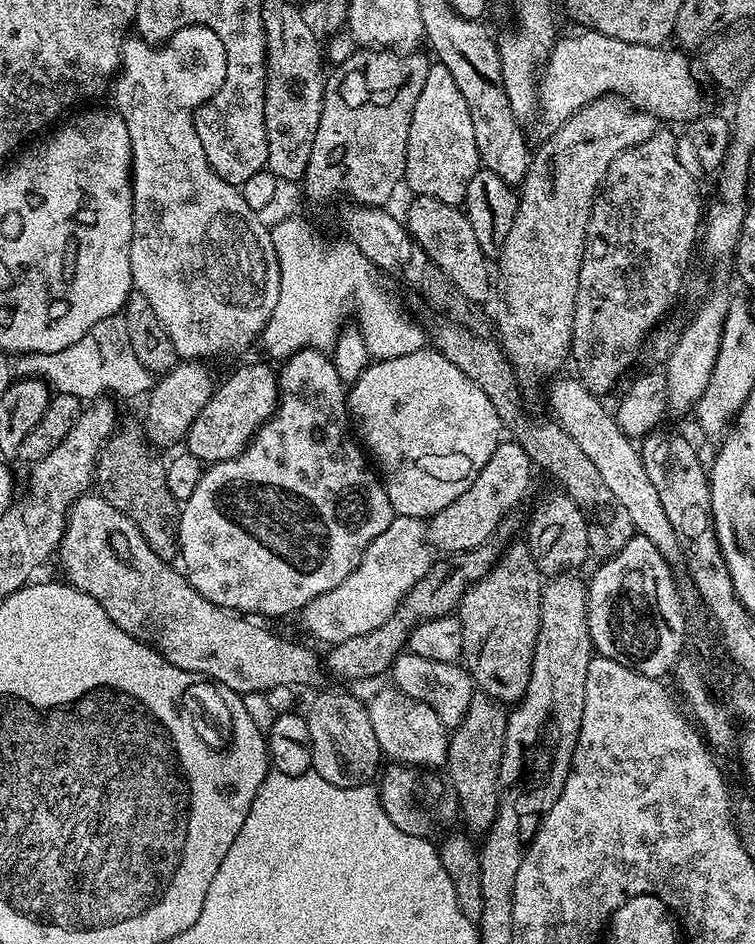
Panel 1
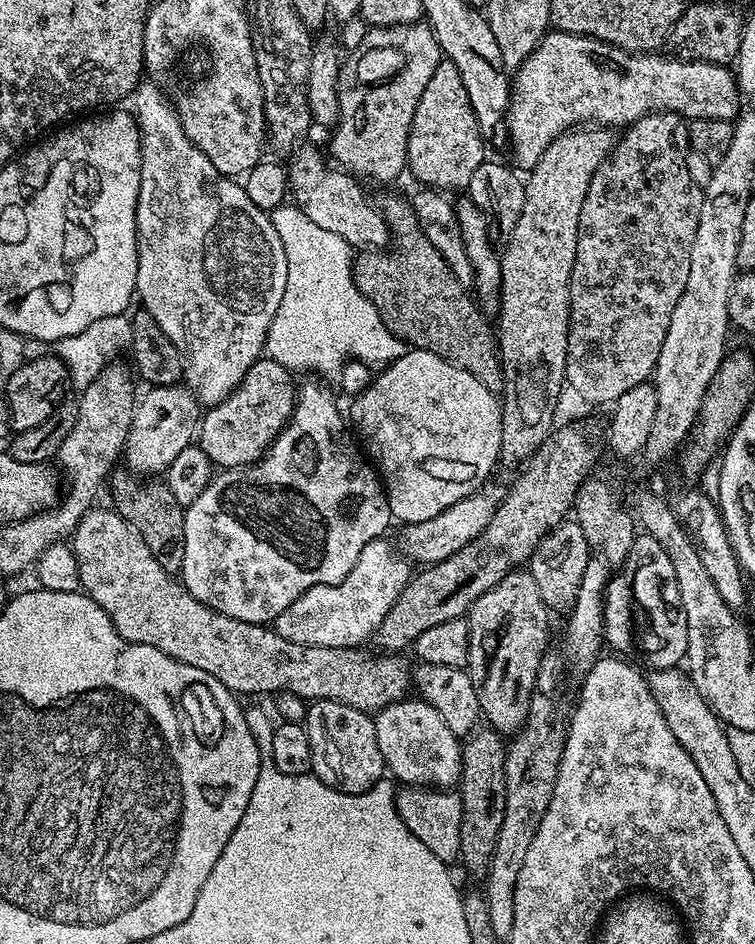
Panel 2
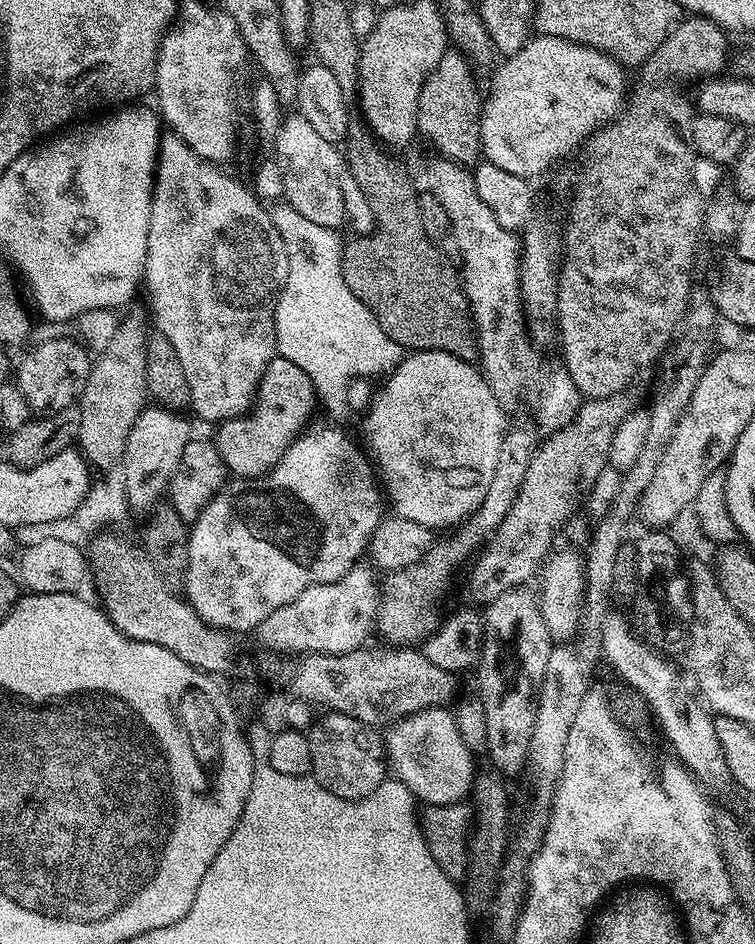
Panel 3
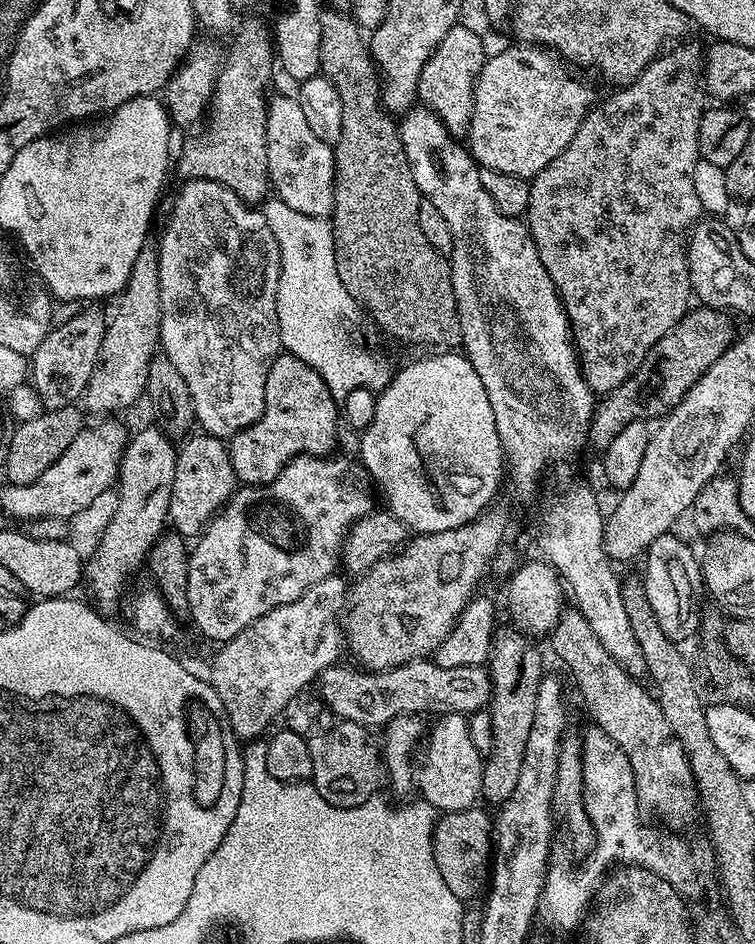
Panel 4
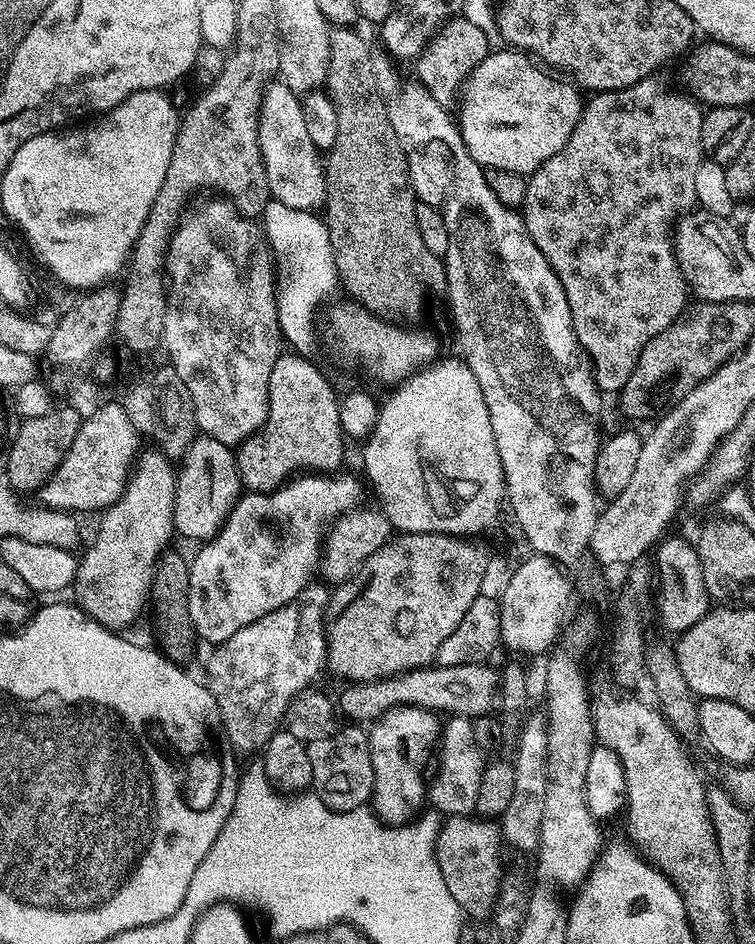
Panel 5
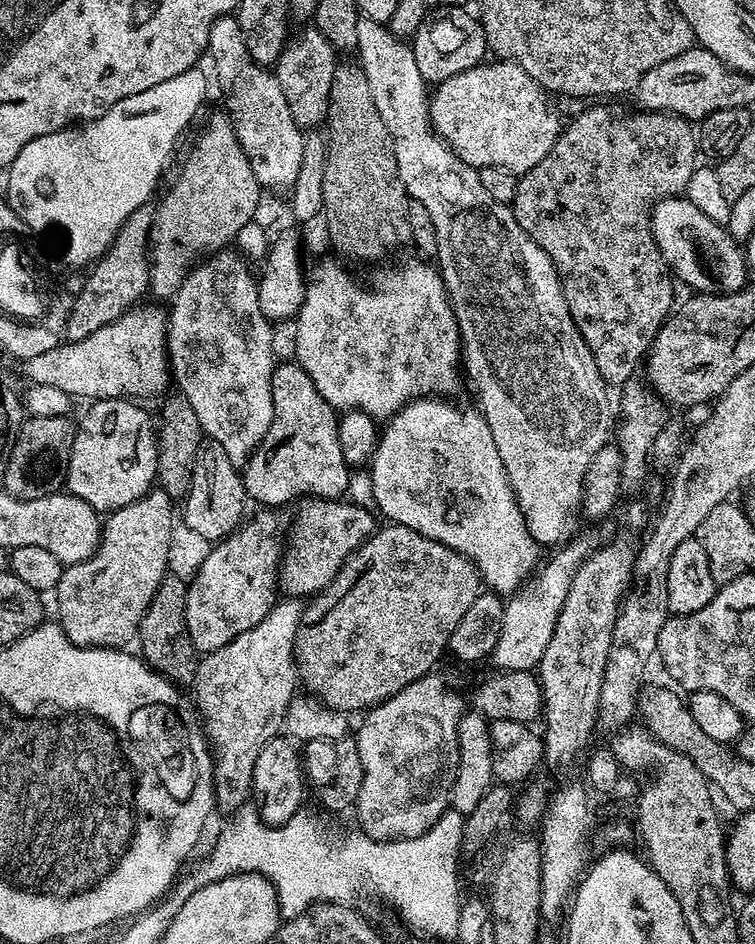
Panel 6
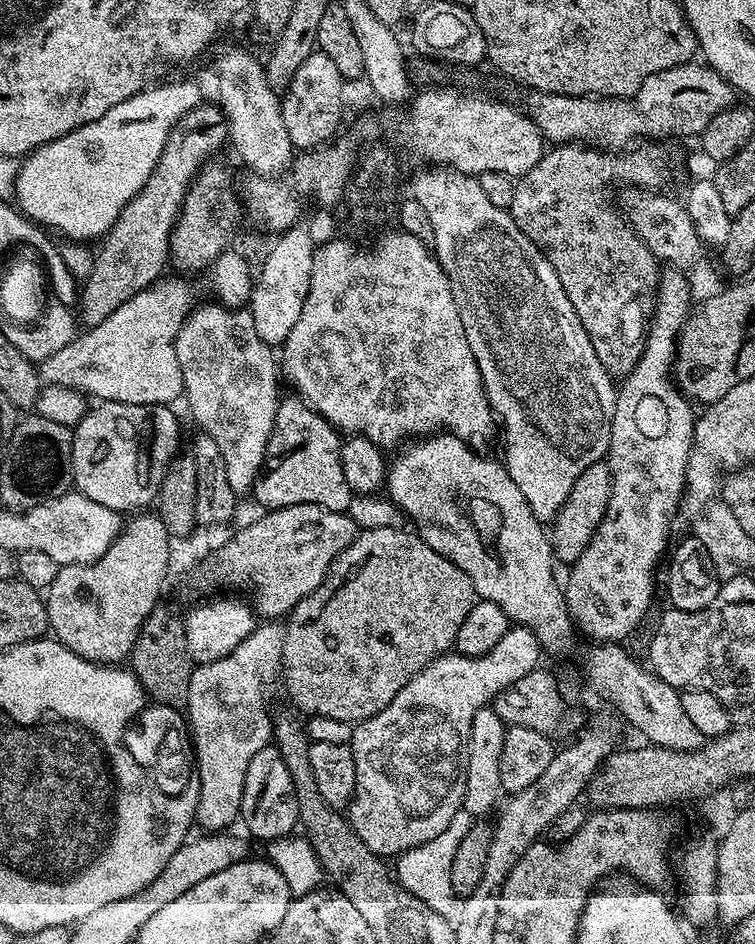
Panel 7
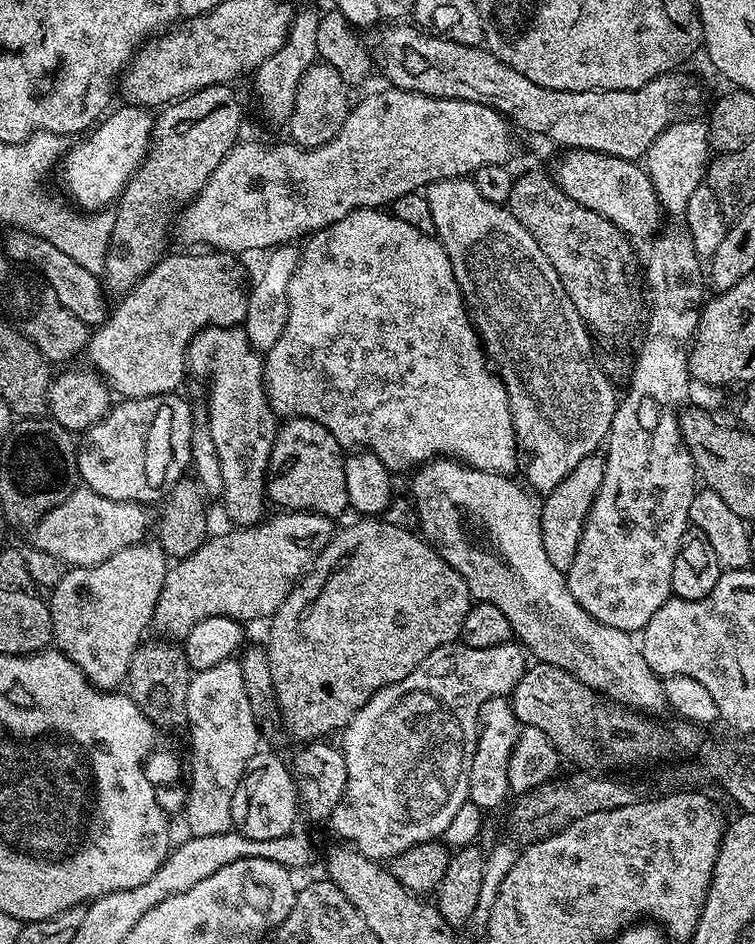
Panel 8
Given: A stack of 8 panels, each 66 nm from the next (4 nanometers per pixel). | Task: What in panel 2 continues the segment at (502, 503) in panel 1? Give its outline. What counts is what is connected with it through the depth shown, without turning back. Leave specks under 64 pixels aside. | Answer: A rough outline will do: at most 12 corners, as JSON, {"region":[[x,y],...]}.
{"region":[[489,482],[454,506],[399,529],[416,566],[458,554],[504,501]]}

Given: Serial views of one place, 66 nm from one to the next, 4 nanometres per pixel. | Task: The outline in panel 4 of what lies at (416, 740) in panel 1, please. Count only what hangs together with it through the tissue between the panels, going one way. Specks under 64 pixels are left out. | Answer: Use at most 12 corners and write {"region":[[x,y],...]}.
{"region":[[468,716],[431,725],[414,784],[437,813],[481,799]]}

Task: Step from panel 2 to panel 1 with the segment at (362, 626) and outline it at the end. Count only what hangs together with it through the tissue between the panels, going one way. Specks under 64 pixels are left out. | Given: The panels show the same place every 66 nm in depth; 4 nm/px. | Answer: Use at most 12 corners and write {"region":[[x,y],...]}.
{"region":[[393,515],[360,565],[302,610],[324,646],[370,634],[431,570],[418,516]]}

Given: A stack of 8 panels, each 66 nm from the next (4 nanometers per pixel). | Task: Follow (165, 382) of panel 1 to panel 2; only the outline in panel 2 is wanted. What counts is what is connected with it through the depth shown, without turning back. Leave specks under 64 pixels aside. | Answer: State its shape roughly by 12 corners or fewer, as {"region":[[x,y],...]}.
{"region":[[183,383],[139,397],[122,460],[152,478],[193,443],[202,405]]}

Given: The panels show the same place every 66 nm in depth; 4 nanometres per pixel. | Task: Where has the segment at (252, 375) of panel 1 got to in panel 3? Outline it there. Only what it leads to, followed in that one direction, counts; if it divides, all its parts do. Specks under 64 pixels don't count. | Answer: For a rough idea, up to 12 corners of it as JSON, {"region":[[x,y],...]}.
{"region":[[273,356],[214,443],[236,478],[264,476],[317,408],[306,371]]}

